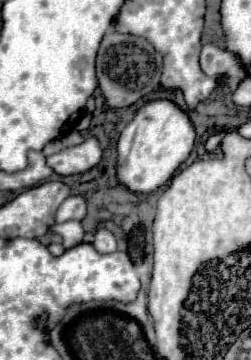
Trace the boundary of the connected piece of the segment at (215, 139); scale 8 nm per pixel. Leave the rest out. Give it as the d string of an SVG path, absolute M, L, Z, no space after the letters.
M217 130L217 132L213 132L213 134L207 138L207 142L205 142L205 150L207 150L207 152L217 150L217 148L221 146L221 142L223 142L223 138L225 138L227 132L231 132L231 130Z

